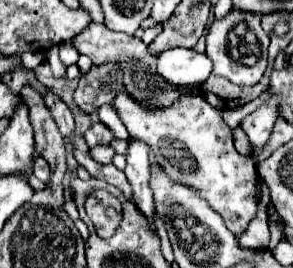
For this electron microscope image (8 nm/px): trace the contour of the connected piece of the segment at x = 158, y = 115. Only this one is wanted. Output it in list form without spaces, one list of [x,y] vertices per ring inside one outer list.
[[[120,92],[114,98],[114,106],[130,136],[144,140],[152,148],[156,162],[164,172],[168,172],[172,180],[196,188],[206,204],[224,218],[226,228],[240,238],[258,212],[258,172],[254,160],[238,154],[234,148],[234,136],[228,124],[224,124],[222,112],[212,108],[212,104],[208,104],[200,94],[180,96],[180,100],[174,100],[174,104],[164,108],[150,108],[132,100],[126,92]]]

